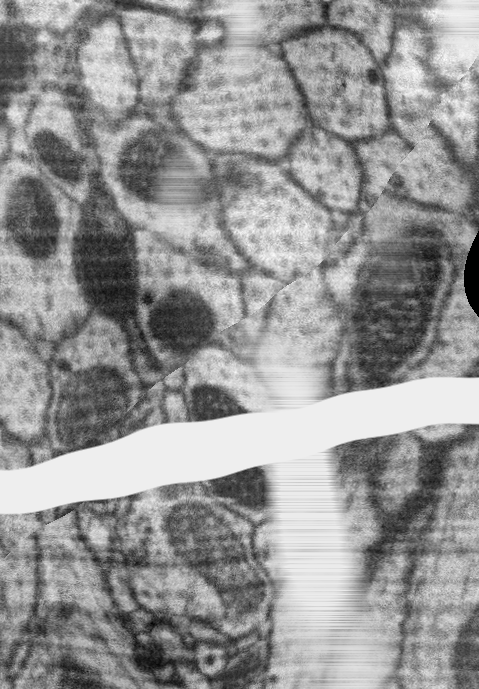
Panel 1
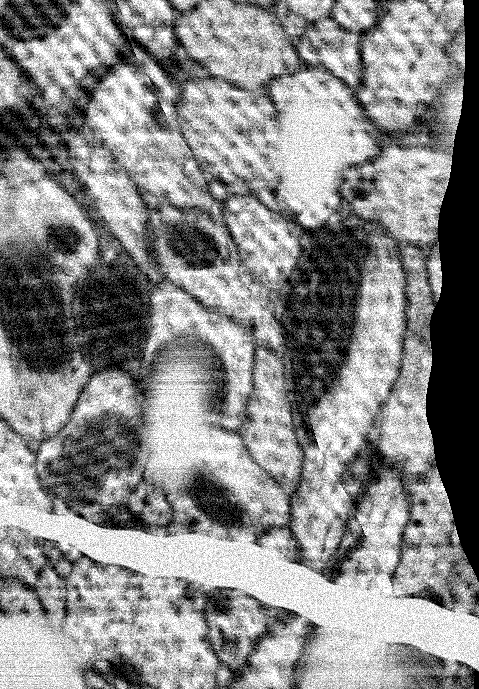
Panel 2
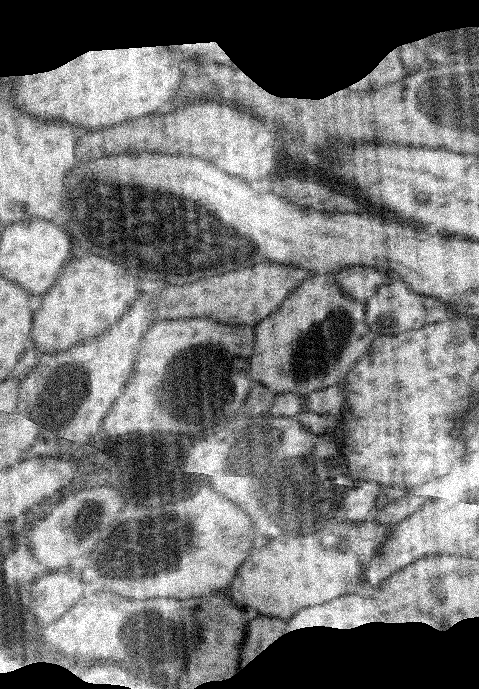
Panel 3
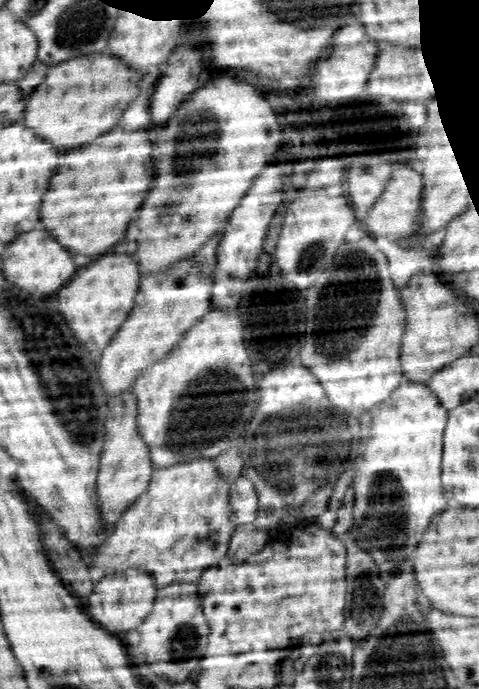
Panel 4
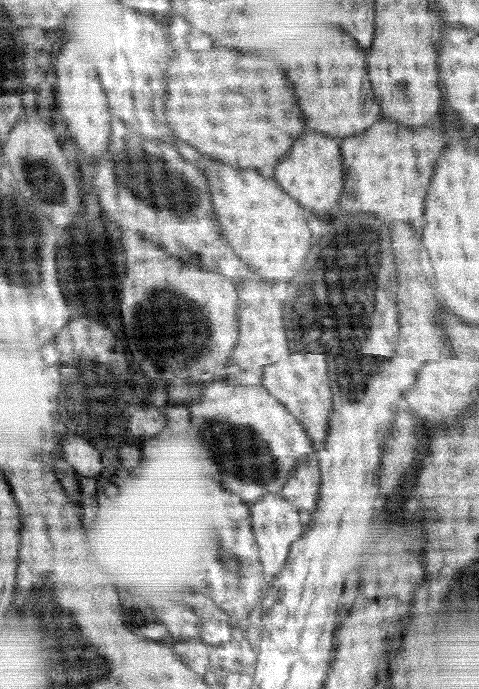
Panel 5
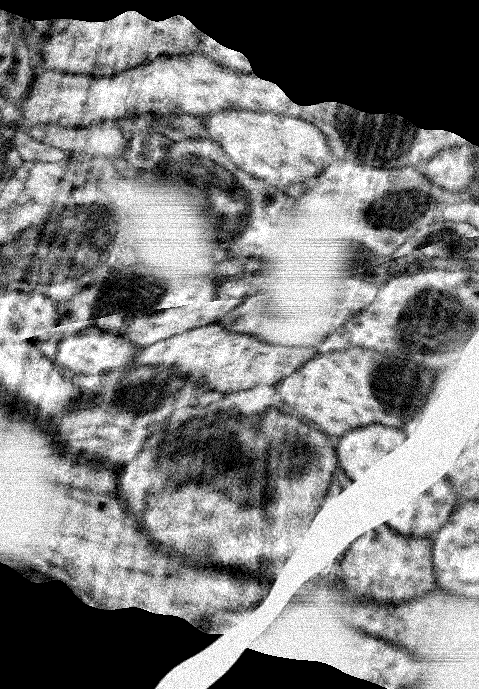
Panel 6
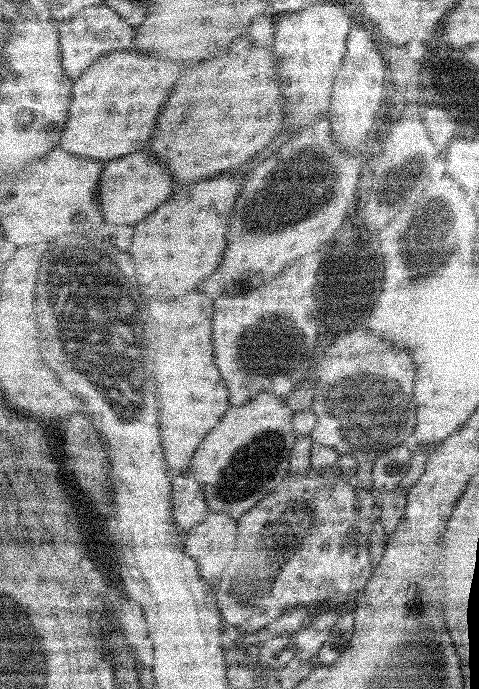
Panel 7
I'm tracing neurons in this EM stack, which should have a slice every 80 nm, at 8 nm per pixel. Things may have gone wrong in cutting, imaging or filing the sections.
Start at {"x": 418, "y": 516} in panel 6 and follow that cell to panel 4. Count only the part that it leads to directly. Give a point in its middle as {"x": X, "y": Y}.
{"x": 33, "y": 262}

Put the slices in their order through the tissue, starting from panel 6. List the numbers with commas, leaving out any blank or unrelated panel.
6, 1, 7, 5, 3, 2, 4

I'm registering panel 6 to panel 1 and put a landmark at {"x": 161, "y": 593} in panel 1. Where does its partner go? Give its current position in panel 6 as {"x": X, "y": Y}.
{"x": 30, "y": 184}

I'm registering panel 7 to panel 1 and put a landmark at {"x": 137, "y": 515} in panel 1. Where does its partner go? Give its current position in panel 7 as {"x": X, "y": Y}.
{"x": 355, "y": 495}

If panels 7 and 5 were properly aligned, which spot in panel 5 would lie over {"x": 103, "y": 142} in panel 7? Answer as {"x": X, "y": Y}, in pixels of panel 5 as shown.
{"x": 334, "y": 118}

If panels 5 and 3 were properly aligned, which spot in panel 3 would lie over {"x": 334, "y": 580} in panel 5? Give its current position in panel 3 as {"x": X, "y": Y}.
{"x": 442, "y": 248}

